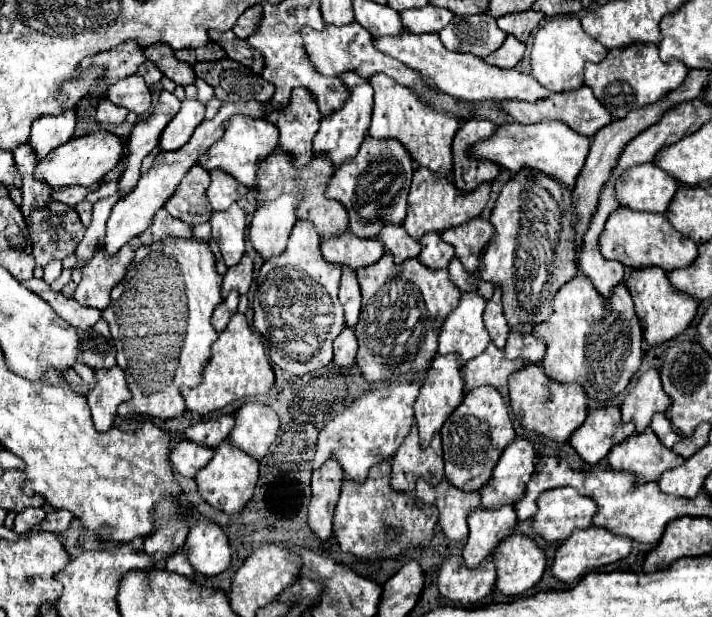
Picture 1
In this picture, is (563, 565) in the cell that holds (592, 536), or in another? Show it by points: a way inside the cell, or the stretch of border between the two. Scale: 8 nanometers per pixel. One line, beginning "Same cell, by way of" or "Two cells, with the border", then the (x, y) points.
Same cell, by way of (578, 552)

